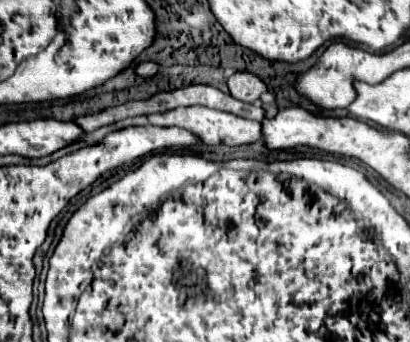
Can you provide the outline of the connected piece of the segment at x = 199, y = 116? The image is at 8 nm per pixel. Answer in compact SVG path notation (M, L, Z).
M178 107L166 113L156 113L156 115L142 115L142 117L132 117L132 119L124 119L124 123L128 127L132 125L156 125L156 127L180 127L190 131L192 135L196 135L200 139L200 143L204 145L246 145L246 143L254 143L262 137L262 125L258 121L252 119L242 119L236 117L232 113L224 113L224 111L216 111L216 109L208 109L208 107Z

